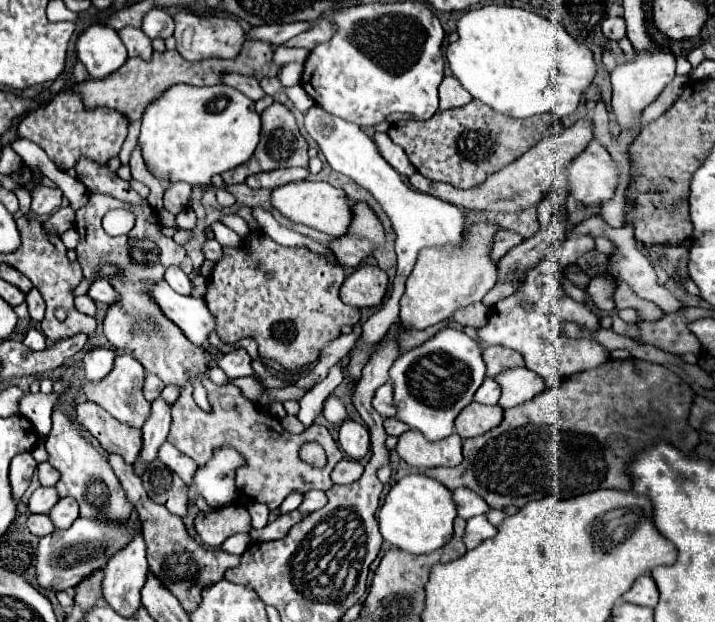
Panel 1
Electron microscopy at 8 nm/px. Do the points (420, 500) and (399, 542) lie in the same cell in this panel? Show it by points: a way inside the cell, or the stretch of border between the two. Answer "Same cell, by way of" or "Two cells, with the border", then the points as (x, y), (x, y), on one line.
Same cell, by way of (424, 502), (419, 535)

